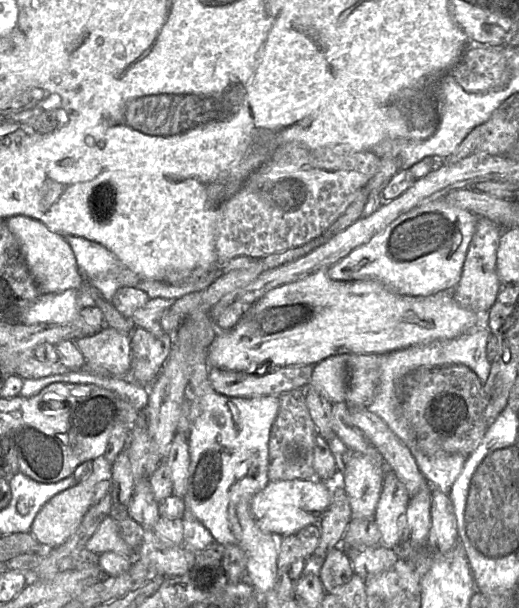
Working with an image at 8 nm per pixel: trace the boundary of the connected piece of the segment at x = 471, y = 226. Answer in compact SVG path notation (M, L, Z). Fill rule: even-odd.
M442 193L402 214L370 241L357 247L328 269L328 276L336 281L377 280L391 291L411 296L429 296L451 291L459 282L466 255L476 230L479 215L450 204Z

